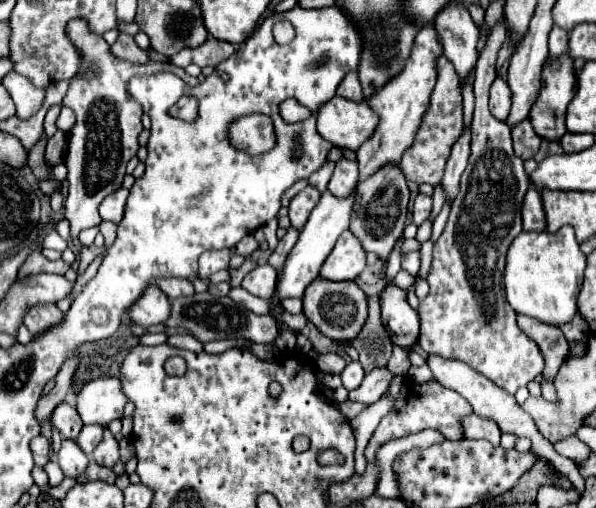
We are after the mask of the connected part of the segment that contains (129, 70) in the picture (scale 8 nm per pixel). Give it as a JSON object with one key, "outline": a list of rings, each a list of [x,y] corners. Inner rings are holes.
{"outline":[[[81,19],[71,21],[67,25],[67,33],[77,45],[77,49],[83,53],[83,65],[79,69],[79,75],[73,77],[71,87],[63,99],[63,105],[73,109],[77,115],[77,123],[69,133],[69,151],[65,159],[65,165],[69,169],[65,219],[69,219],[71,223],[71,237],[77,239],[83,229],[89,229],[101,223],[101,217],[99,217],[101,201],[121,187],[127,161],[139,149],[137,137],[143,131],[143,125],[141,125],[143,109],[127,91],[129,79],[135,75],[153,75],[157,71],[161,73],[167,69],[165,69],[165,63],[139,65],[139,63],[129,63],[115,57],[109,45],[103,41],[103,37],[89,33],[87,25]],[[89,63],[99,65],[101,75],[97,79],[81,77],[85,65]]]}

